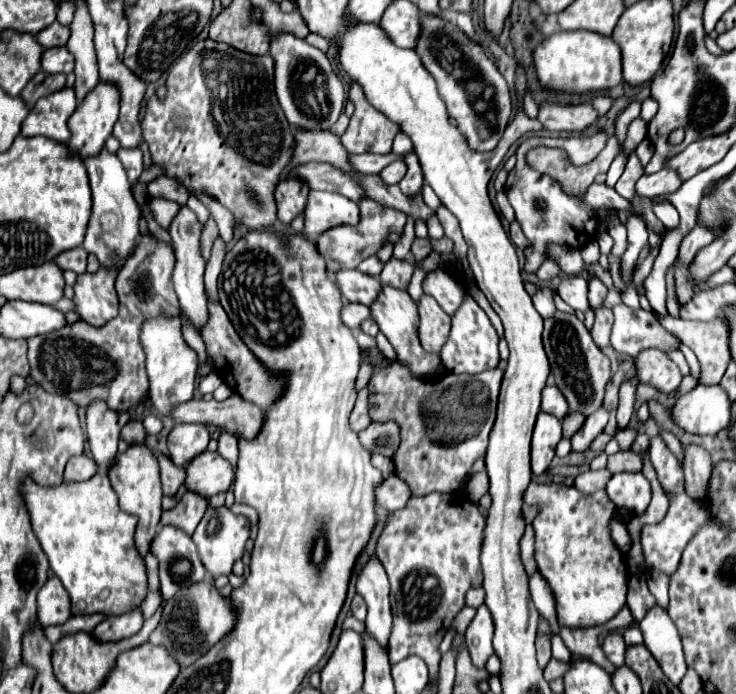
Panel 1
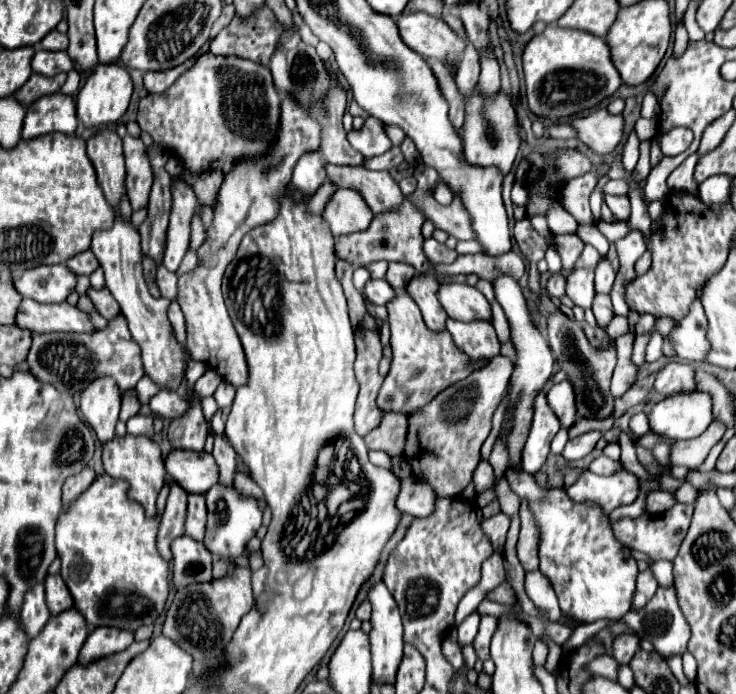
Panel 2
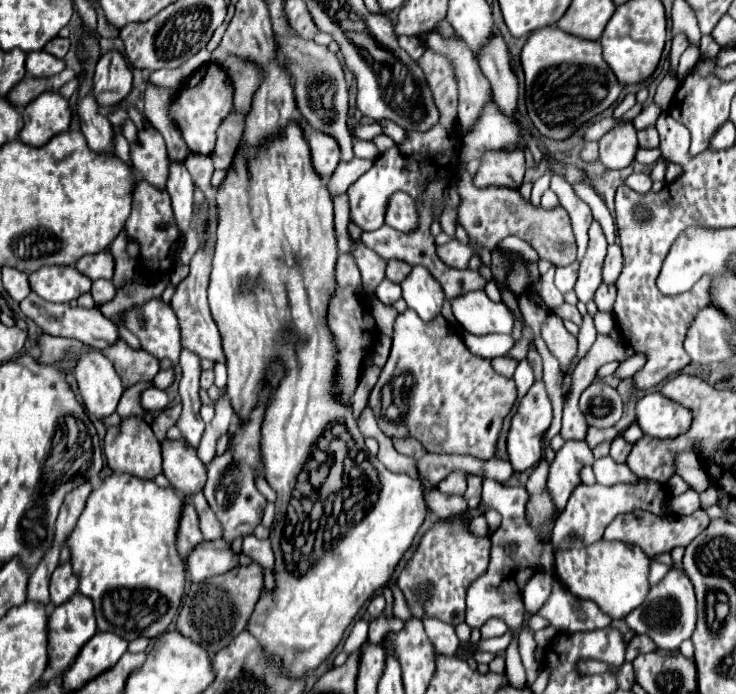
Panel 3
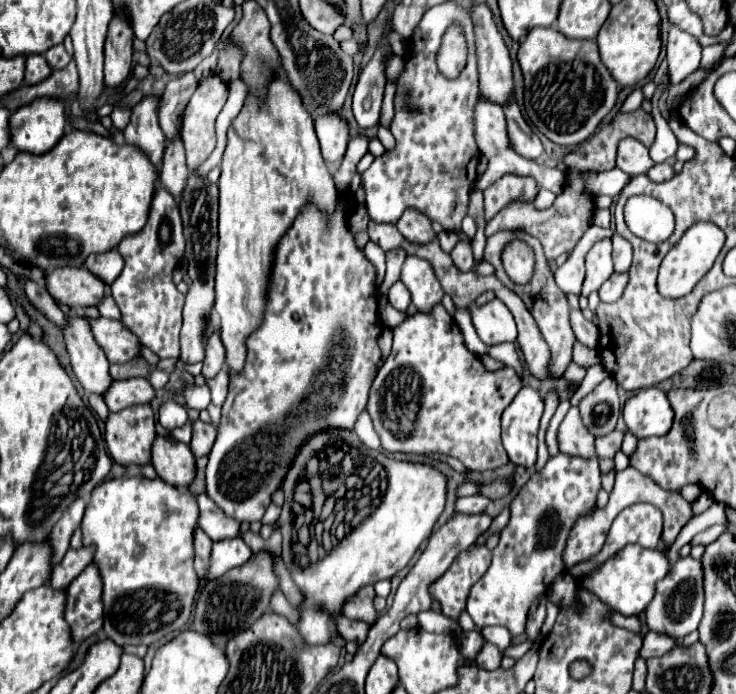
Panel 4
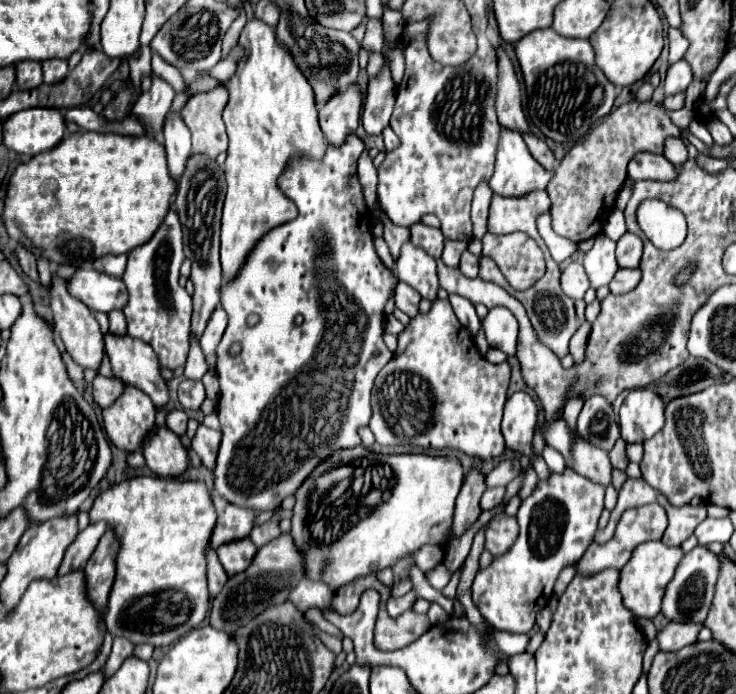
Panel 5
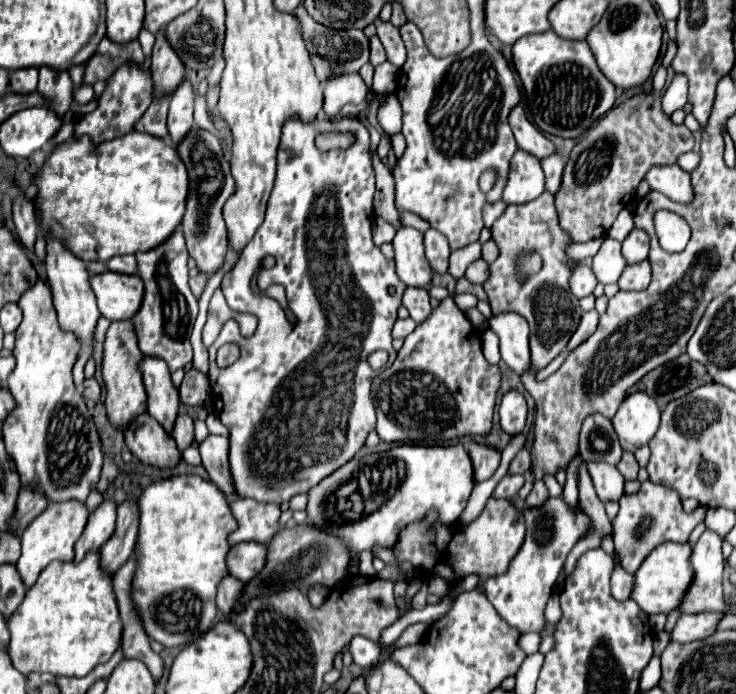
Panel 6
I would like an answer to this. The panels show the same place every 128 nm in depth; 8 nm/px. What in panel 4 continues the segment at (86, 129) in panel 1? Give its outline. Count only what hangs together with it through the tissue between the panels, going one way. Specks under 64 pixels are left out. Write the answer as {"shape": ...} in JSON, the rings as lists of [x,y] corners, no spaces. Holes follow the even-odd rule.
{"shape":[[[116,16],[108,24],[108,36],[104,44],[104,84],[118,88],[132,68],[132,40],[134,32],[130,20]]]}

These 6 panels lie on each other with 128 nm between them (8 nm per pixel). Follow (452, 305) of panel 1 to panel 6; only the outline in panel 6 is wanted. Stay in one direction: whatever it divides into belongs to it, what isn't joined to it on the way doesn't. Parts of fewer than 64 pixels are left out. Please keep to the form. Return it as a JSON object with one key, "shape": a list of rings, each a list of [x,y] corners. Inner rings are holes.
{"shape":[[[500,314],[490,318],[490,328],[500,338],[502,360],[522,376],[530,368],[530,348],[528,348],[528,322],[518,314]]]}

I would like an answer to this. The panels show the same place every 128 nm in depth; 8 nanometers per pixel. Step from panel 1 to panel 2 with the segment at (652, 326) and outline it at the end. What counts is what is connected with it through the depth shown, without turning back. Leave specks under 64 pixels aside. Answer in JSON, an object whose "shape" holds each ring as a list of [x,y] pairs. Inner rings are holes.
{"shape":[[[704,284],[697,290],[696,302],[690,308],[690,314],[682,320],[682,324],[672,332],[670,340],[676,348],[676,356],[686,362],[706,360],[710,340],[706,338],[708,320],[704,318],[701,297]],[[614,316],[614,318],[606,324],[604,332],[606,332],[608,336],[612,336],[612,338],[618,338],[618,336],[622,336],[622,334],[628,332],[628,320],[626,320],[626,318],[620,318],[620,316]]]}

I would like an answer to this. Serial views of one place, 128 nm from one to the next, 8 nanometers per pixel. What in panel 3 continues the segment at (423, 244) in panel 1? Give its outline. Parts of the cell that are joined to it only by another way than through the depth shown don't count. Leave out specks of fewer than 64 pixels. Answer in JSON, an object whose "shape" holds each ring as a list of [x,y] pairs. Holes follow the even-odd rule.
{"shape":[[[450,240],[448,244],[438,246],[438,256],[452,268],[468,268],[472,254],[474,250],[468,244],[460,244],[458,240]]]}

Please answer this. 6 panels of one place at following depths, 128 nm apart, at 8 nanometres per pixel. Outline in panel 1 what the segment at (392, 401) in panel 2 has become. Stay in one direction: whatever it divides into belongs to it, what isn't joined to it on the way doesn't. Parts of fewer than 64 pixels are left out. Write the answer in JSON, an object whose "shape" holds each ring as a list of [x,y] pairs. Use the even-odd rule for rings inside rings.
{"shape":[[[384,286],[380,296],[372,302],[372,316],[374,320],[378,322],[380,326],[380,332],[384,332],[384,336],[390,340],[390,344],[394,346],[396,350],[396,360],[400,364],[406,364],[408,370],[412,372],[412,376],[416,378],[438,378],[440,372],[442,372],[442,360],[440,360],[440,354],[432,354],[432,352],[426,352],[420,344],[420,338],[418,338],[418,322],[420,322],[420,316],[418,316],[418,304],[410,298],[410,294],[406,290],[398,290],[398,288],[388,288]]]}

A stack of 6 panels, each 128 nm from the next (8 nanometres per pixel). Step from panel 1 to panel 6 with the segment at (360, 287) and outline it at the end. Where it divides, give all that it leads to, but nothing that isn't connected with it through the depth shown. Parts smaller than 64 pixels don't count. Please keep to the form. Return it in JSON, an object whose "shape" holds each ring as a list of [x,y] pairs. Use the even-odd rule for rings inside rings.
{"shape":[[[406,288],[402,304],[408,308],[410,318],[412,318],[416,324],[422,324],[422,322],[432,314],[430,294],[428,294],[426,288]]]}

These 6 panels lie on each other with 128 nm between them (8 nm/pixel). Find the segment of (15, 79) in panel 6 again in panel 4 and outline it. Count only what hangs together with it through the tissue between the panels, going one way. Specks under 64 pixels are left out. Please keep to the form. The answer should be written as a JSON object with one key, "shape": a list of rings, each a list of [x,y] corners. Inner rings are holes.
{"shape":[[[42,54],[26,56],[24,84],[38,84],[40,80],[46,80],[50,74],[52,74],[52,68],[48,66],[48,62],[46,62],[46,58]]]}

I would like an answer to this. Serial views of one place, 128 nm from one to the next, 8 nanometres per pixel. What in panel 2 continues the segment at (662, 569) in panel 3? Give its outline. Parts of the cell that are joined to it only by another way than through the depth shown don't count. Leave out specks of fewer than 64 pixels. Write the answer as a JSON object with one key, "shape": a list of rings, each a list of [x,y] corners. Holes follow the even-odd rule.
{"shape":[[[648,568],[648,570],[640,572],[638,574],[638,582],[636,582],[636,596],[634,596],[632,608],[642,608],[654,596],[656,588],[658,588],[658,582],[656,582],[652,570]]]}

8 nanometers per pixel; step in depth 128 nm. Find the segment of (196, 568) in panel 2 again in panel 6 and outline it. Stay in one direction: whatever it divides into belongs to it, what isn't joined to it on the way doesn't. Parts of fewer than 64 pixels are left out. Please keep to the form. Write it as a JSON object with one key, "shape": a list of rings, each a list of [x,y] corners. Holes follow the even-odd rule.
{"shape":[[[244,542],[232,546],[228,554],[228,570],[242,582],[248,582],[264,570],[266,564],[266,544],[260,542]]]}

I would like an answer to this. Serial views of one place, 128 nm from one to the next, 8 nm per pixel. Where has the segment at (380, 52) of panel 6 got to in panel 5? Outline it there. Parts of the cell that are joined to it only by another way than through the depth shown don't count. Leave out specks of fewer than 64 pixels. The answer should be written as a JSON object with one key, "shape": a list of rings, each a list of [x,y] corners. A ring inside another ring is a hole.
{"shape":[[[368,20],[366,36],[362,40],[362,48],[366,52],[382,52],[384,38],[382,38],[382,24],[378,20]]]}

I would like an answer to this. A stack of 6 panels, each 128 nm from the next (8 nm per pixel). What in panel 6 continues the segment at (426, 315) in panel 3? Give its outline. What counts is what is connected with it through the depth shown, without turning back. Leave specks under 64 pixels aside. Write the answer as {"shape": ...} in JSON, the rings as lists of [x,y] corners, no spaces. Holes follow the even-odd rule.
{"shape":[[[400,226],[394,240],[394,260],[398,276],[408,286],[424,288],[432,278],[432,268],[424,256],[424,234],[410,226]]]}

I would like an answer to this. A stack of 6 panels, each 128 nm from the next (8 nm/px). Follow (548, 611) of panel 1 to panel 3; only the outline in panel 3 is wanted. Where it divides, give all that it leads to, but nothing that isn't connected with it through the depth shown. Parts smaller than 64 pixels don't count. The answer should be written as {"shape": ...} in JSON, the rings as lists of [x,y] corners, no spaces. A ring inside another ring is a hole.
{"shape":[[[548,572],[536,574],[534,580],[526,584],[524,588],[524,620],[526,622],[544,606],[544,602],[550,596],[550,590],[552,590],[552,576]]]}

